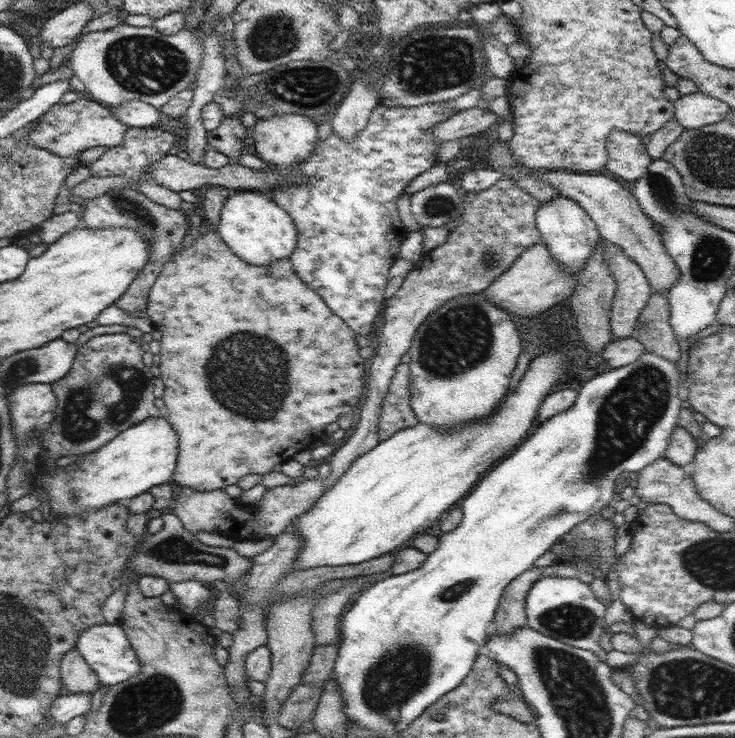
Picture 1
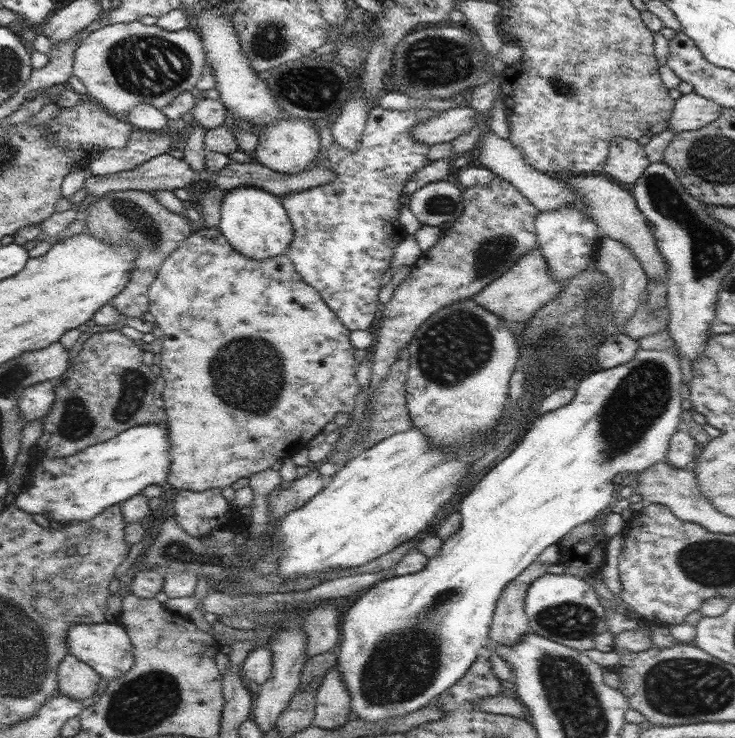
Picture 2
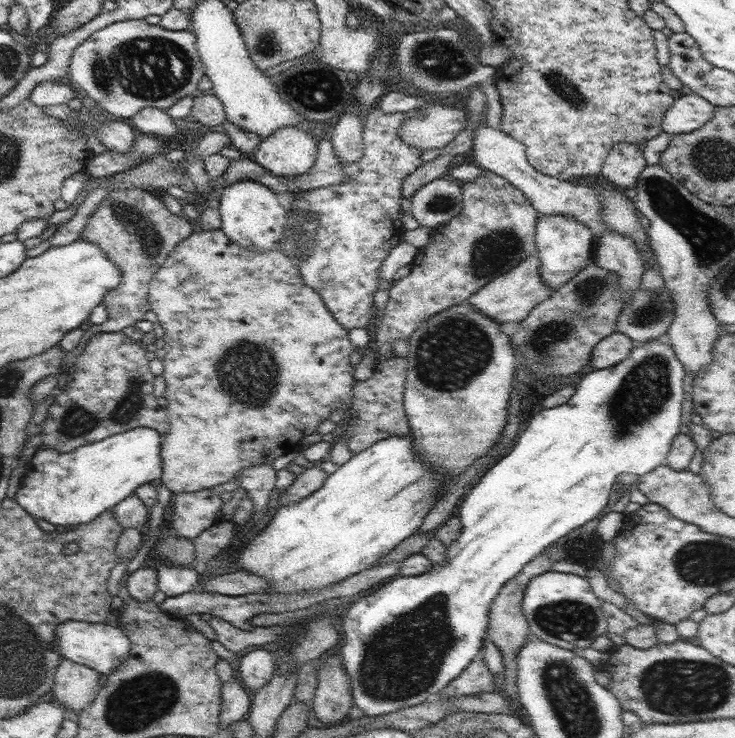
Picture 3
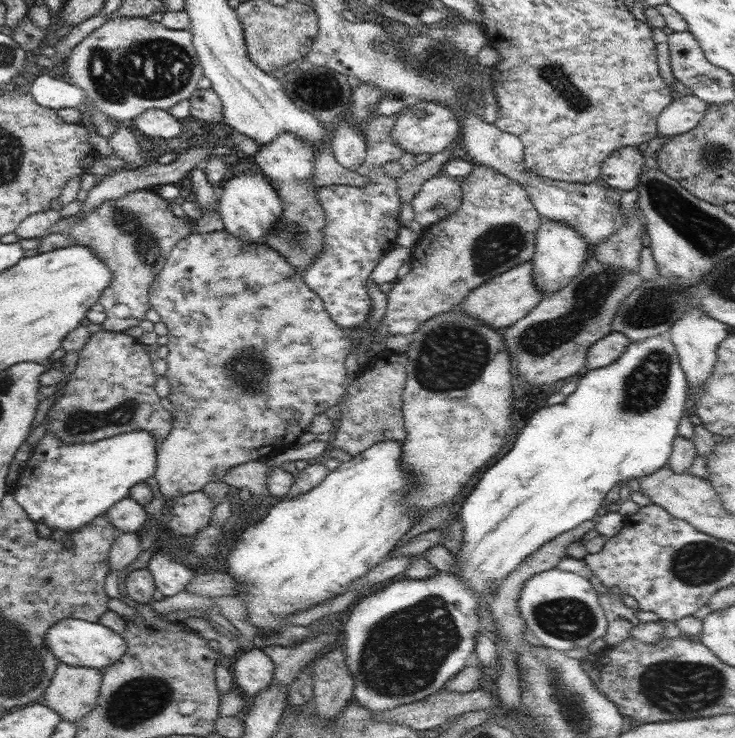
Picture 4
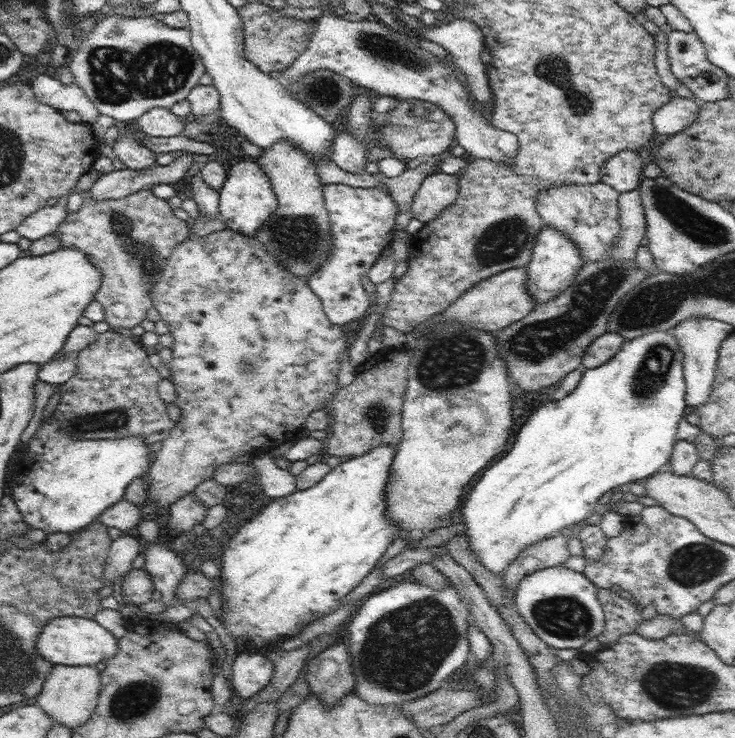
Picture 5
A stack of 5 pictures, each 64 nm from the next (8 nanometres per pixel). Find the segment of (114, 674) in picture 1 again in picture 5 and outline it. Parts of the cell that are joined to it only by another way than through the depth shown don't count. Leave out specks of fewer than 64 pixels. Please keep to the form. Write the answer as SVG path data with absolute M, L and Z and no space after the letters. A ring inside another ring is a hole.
M54 617L48 619L44 629L36 640L36 647L44 660L52 664L66 666L92 665L102 667L108 659L112 659L118 651L118 639L98 624L98 622L82 617Z

